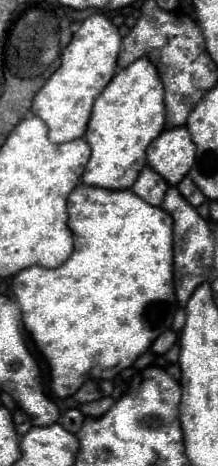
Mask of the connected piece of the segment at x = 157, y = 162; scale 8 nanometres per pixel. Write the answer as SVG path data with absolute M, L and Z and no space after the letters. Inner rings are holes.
M185 126L163 130L147 148L149 166L169 184L179 184L195 162L195 144Z

